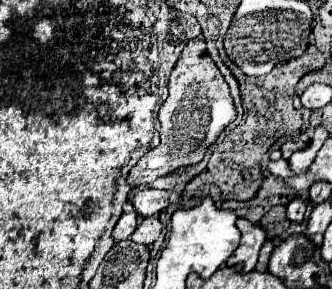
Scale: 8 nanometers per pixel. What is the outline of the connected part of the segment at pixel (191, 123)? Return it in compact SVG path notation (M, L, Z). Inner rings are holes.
M197 37L189 41L179 55L171 77L169 77L169 97L159 109L159 123L161 123L161 143L147 151L137 165L131 169L127 183L131 187L145 185L155 181L161 175L167 175L179 167L195 165L203 159L209 145L217 141L221 131L235 119L235 105L229 93L229 87L209 57L205 49L205 39Z

